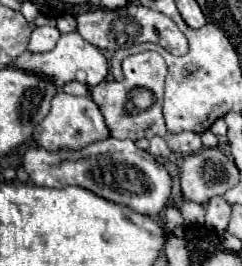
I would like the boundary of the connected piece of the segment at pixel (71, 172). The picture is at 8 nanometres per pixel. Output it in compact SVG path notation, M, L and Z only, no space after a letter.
M107 138L103 142L89 144L81 150L59 150L47 152L43 148L31 148L25 152L21 166L29 174L35 186L65 188L69 184L83 186L97 196L103 196L111 202L121 202L131 210L147 216L155 216L165 208L167 198L171 196L171 176L165 166L153 158L149 152L139 150L133 140Z

